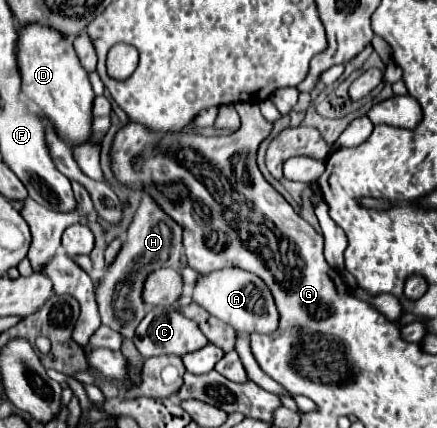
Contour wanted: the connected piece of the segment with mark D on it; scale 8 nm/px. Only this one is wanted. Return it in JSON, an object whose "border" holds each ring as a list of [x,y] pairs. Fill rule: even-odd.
{"border":[[[37,23],[21,25],[19,39],[17,39],[17,67],[21,75],[23,95],[39,105],[41,113],[49,117],[57,133],[71,147],[77,147],[83,141],[87,141],[93,133],[91,107],[93,107],[95,93],[91,89],[87,71],[79,63],[71,37],[67,37],[59,29],[37,25]]]}

